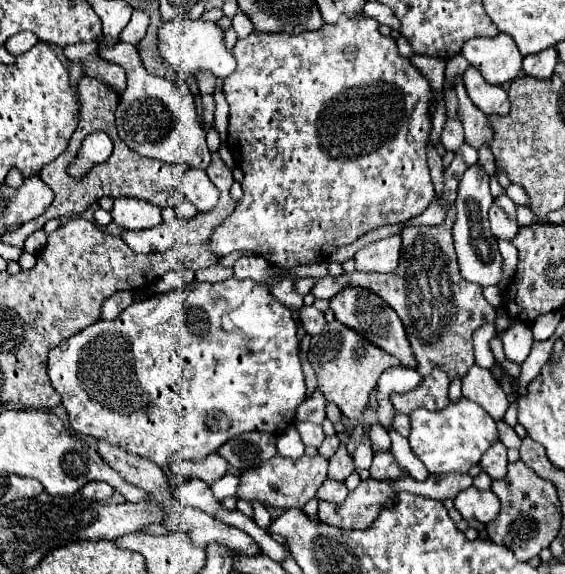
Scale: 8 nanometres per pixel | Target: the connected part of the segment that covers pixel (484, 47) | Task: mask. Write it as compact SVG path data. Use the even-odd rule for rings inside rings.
M508 34L468 40L462 48L462 56L494 86L512 82L522 72L520 50Z

